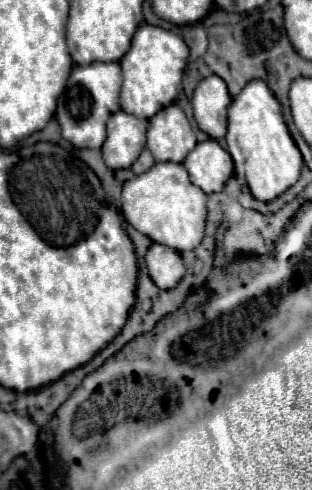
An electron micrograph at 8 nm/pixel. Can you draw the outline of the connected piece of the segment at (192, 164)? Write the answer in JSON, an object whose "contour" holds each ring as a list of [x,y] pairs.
{"contour":[[[215,140],[199,142],[183,160],[191,182],[199,186],[205,194],[221,192],[225,182],[233,174],[233,160],[227,150],[223,150]]]}

